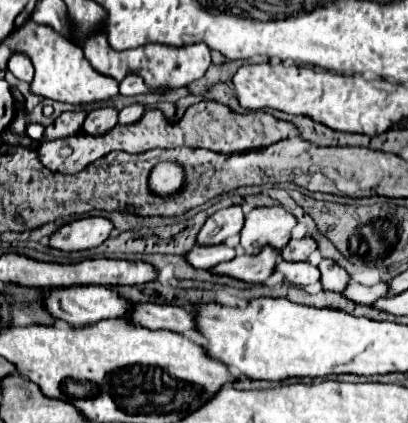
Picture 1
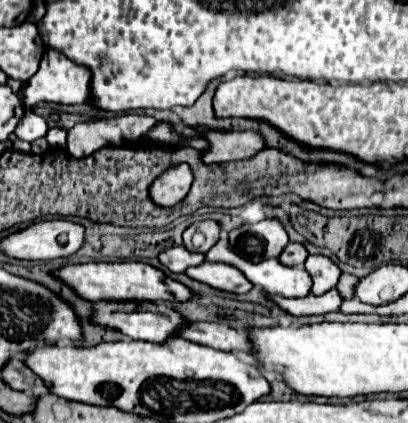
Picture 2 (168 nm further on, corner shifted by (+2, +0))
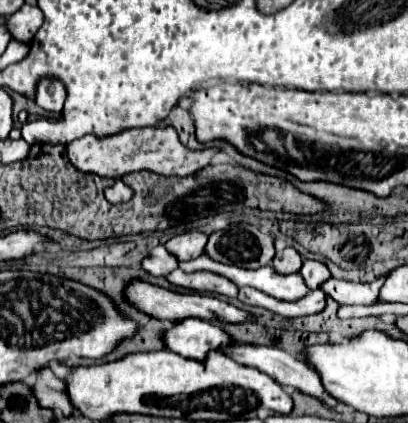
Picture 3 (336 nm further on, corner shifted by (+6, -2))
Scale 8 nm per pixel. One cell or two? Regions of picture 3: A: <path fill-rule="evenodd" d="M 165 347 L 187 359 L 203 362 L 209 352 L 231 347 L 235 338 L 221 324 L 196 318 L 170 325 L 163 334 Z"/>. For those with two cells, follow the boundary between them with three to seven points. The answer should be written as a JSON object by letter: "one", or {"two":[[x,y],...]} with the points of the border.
{"A":"one"}

